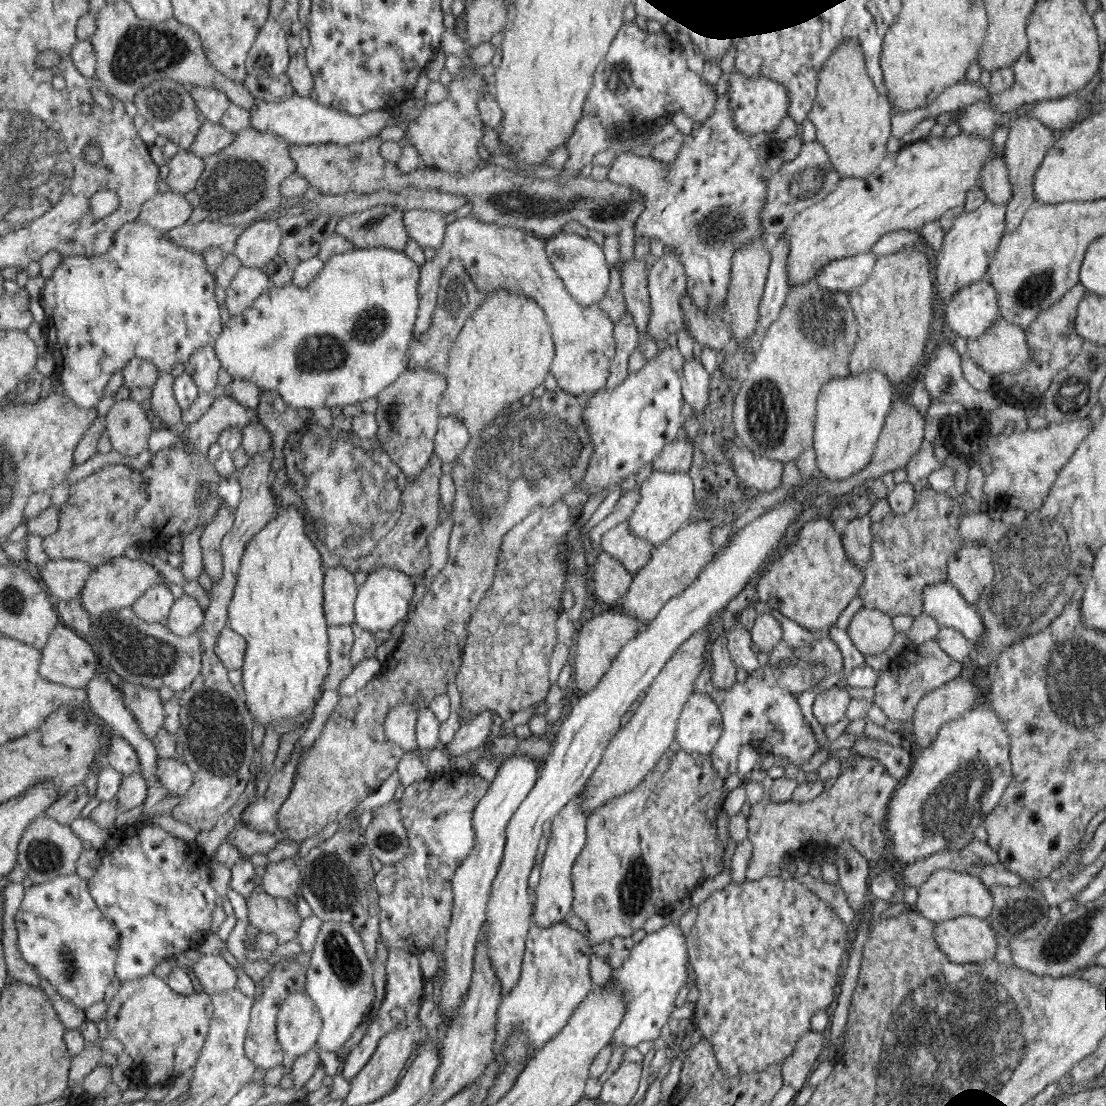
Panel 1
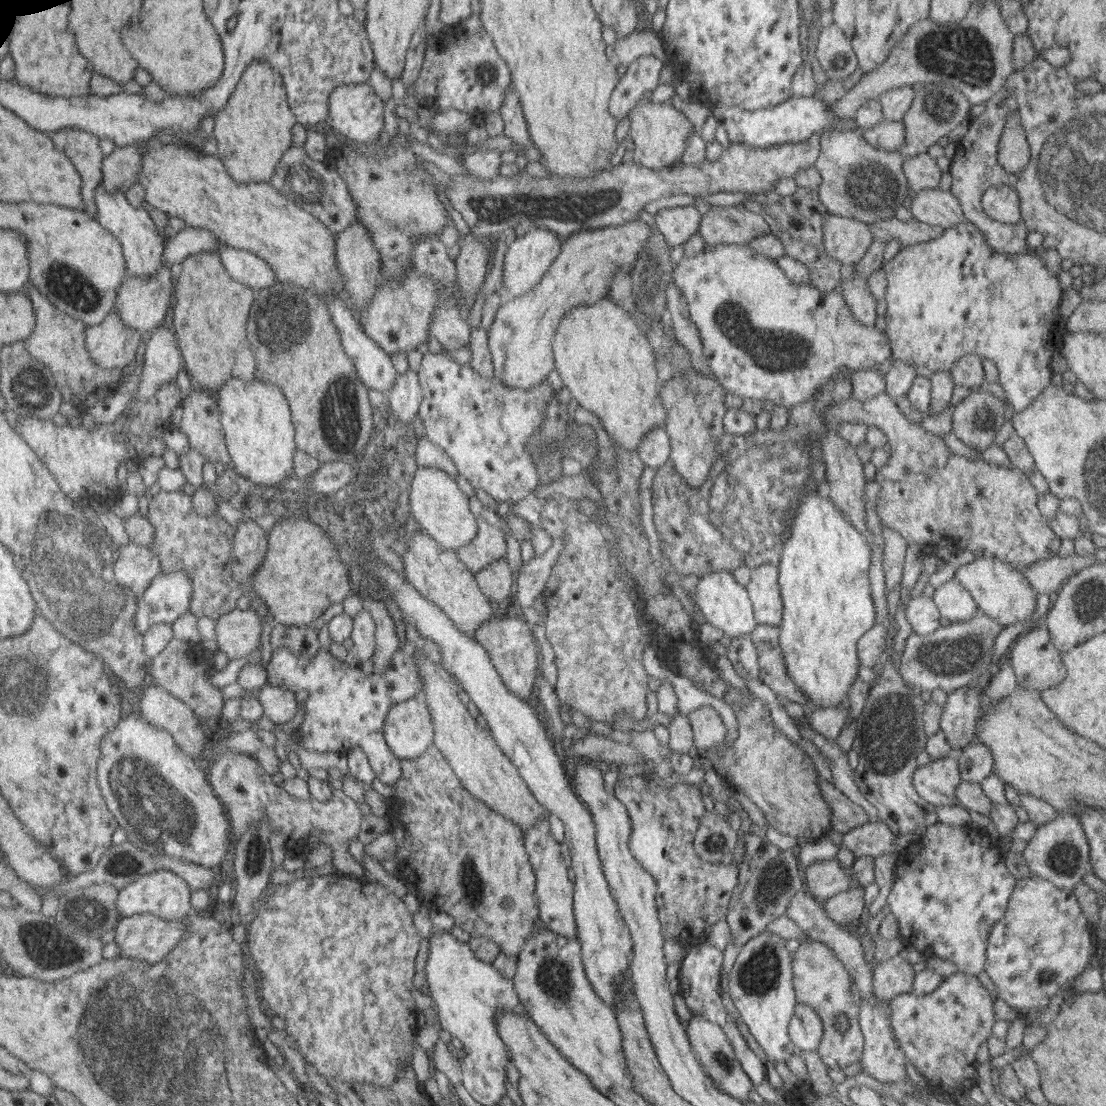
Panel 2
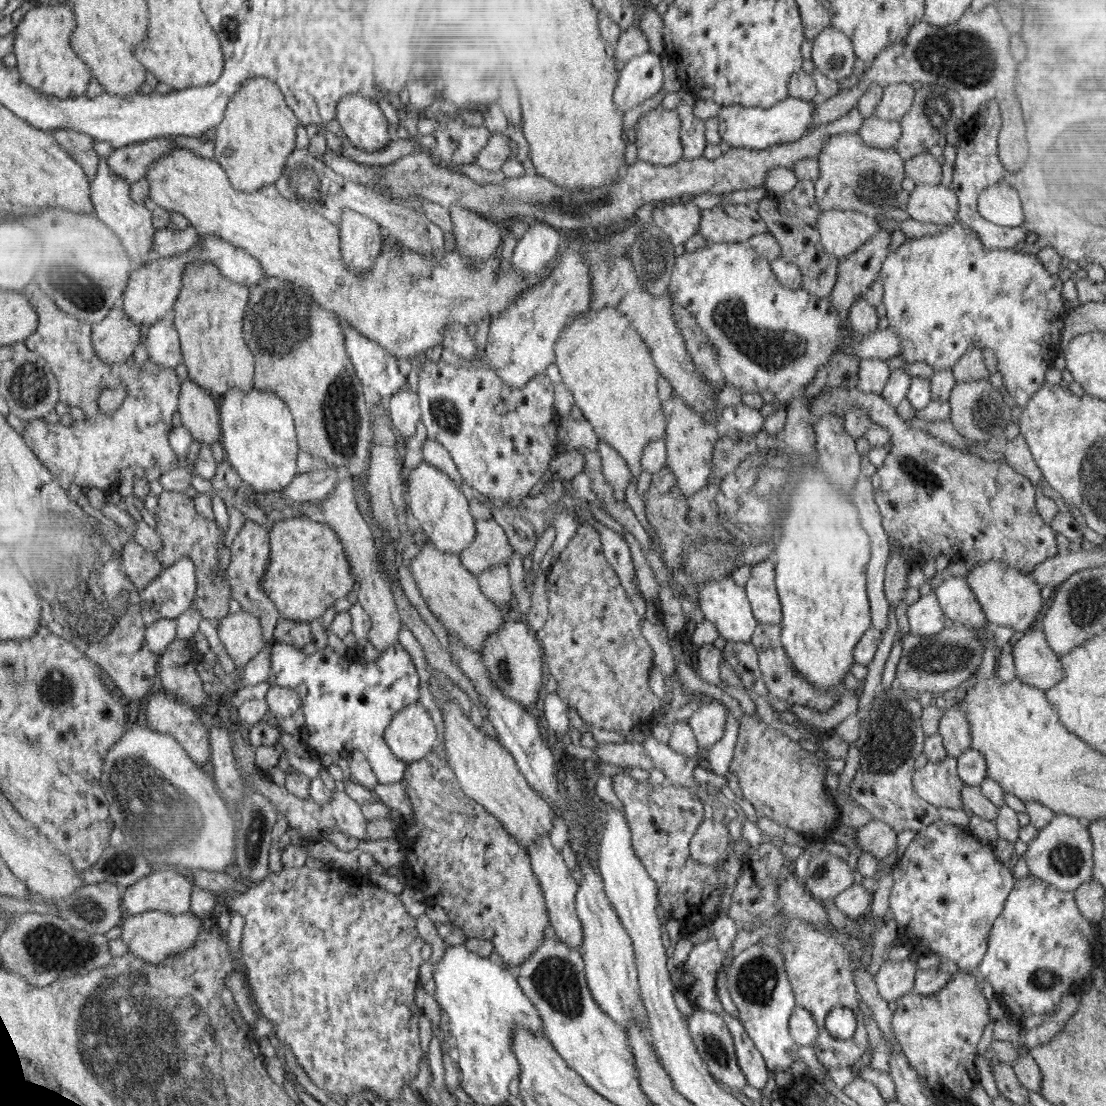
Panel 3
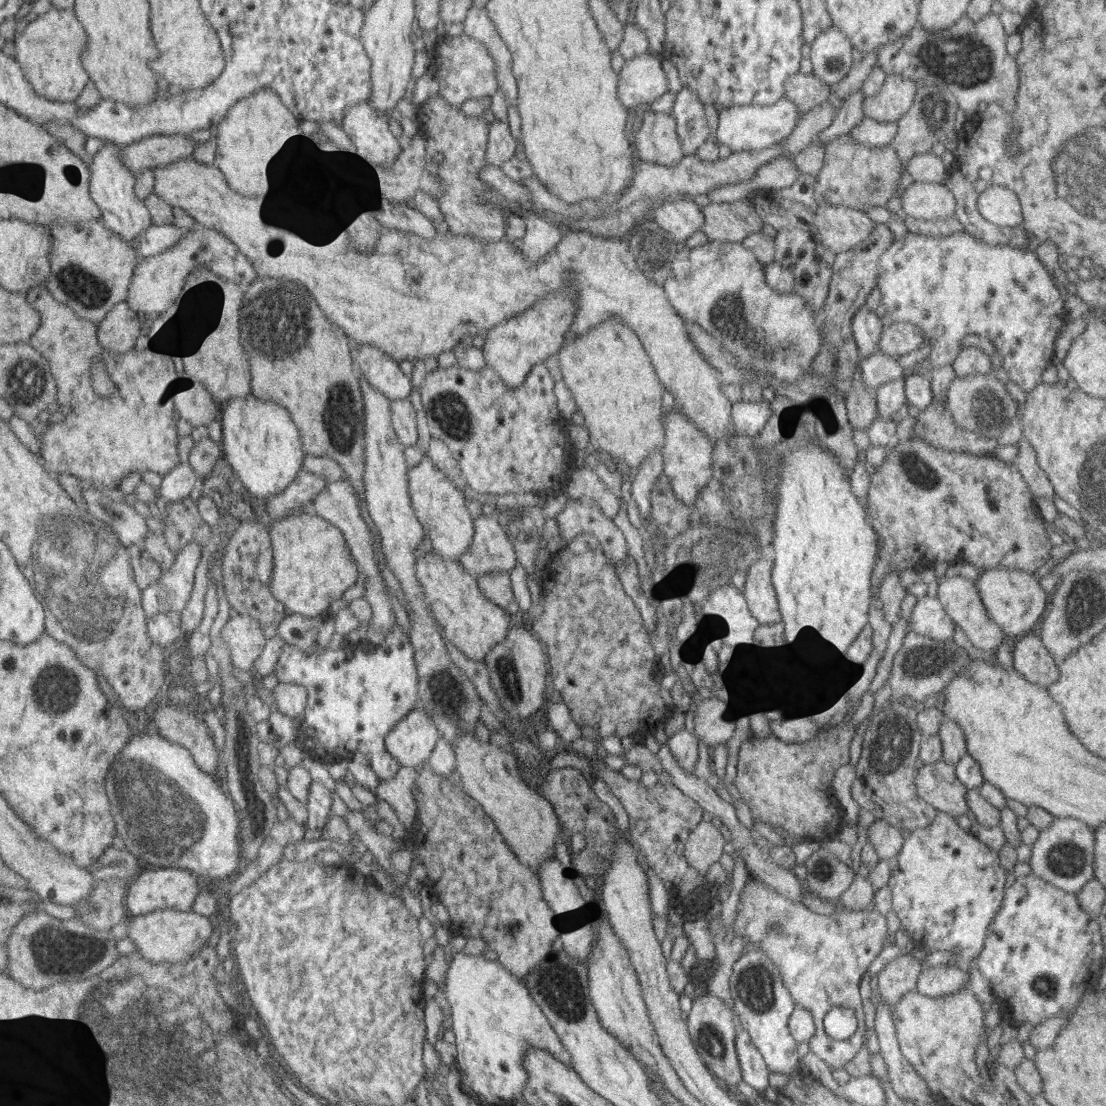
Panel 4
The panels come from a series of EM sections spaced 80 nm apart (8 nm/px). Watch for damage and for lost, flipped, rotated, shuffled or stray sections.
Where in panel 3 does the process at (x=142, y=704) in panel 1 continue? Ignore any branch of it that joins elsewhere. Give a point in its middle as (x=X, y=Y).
(x=954, y=730)

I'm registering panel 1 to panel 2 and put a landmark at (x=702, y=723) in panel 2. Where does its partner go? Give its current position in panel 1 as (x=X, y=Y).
(x=403, y=723)

